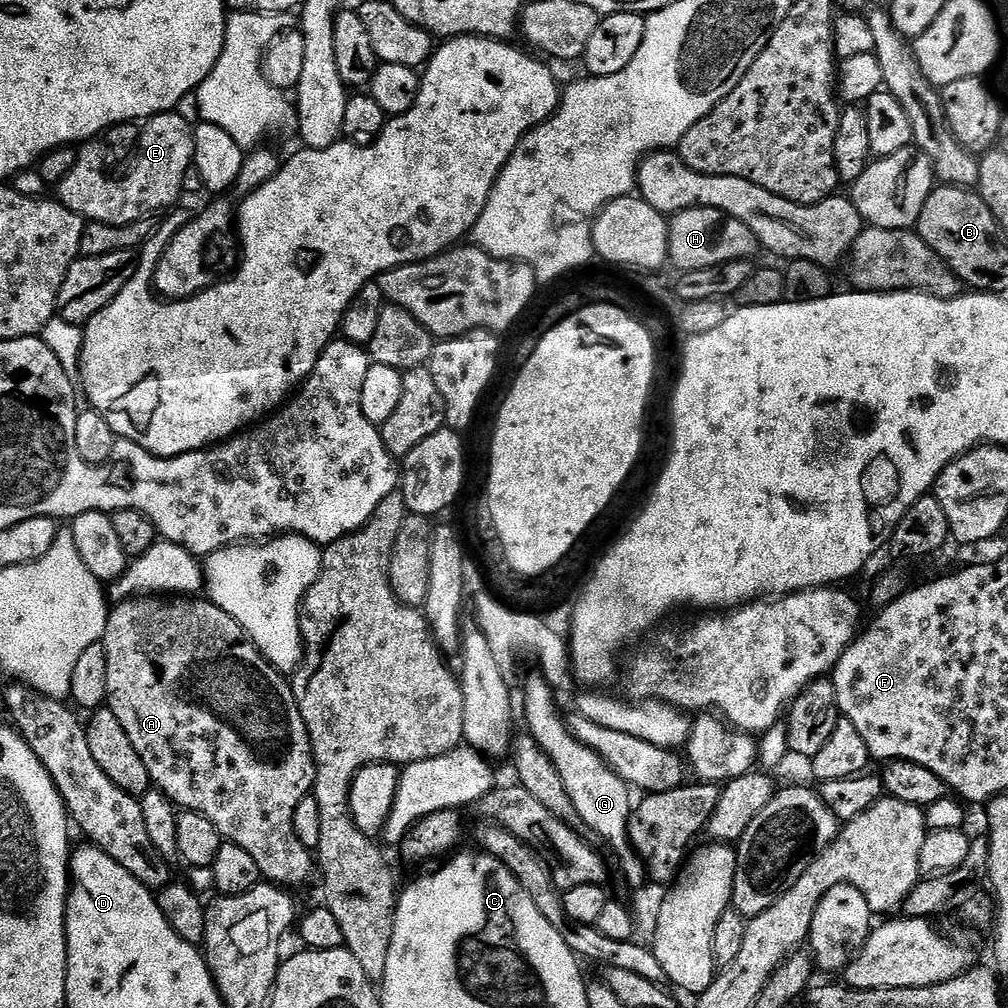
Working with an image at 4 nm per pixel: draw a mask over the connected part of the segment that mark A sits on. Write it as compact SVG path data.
M141 594L135 598L117 603L115 607L108 613L108 621L106 622L106 630L104 631L103 646L106 650L106 686L108 687L108 698L106 707L114 713L118 722L122 722L122 730L126 730L126 734L130 737L130 743L134 746L134 750L138 750L138 758L142 758L142 762L146 762L146 770L150 770L150 778L153 785L164 792L171 798L172 803L176 805L177 809L187 810L190 812L197 812L206 818L210 818L210 822L214 822L214 826L218 829L221 837L227 843L237 844L242 846L242 850L246 850L246 854L250 854L250 858L254 858L255 864L258 865L261 877L269 884L275 884L285 890L297 890L308 879L311 878L312 872L314 876L314 856L313 853L306 846L302 846L302 842L298 842L298 834L294 834L294 810L298 810L298 802L302 802L302 798L306 798L316 787L316 762L312 759L312 743L308 737L306 726L302 722L302 716L296 705L296 699L292 693L289 681L271 664L270 661L264 659L260 655L260 651L256 649L255 644L249 640L248 635L244 633L244 628L238 622L234 622L234 618L230 618L230 614L226 614L226 610L222 610L216 604L212 603L207 598L161 598L156 594Z

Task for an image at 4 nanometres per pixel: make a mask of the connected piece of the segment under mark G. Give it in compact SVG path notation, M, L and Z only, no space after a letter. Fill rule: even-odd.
M535 674L524 684L524 720L528 723L527 735L536 739L536 745L542 749L554 762L558 774L562 774L562 782L566 786L566 794L570 794L570 802L574 802L574 810L578 810L578 818L582 818L584 828L601 836L610 847L616 851L620 859L620 870L624 874L624 880L632 888L640 888L648 880L648 869L644 867L643 861L636 855L628 838L628 819L632 816L634 807L633 789L618 774L610 770L610 766L590 746L586 746L581 740L576 739L572 733L569 721L560 717L560 708L556 705L557 693L544 680L540 674Z

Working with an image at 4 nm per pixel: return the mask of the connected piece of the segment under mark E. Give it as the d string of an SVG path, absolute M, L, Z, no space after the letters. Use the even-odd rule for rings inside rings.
M170 111L160 116L151 116L141 124L129 122L110 128L96 139L79 145L71 170L64 175L58 186L59 203L65 204L74 214L93 224L129 224L151 217L151 212L159 208L171 209L176 204L175 200L184 192L184 175L193 167L193 129L189 121L183 120L175 111Z

